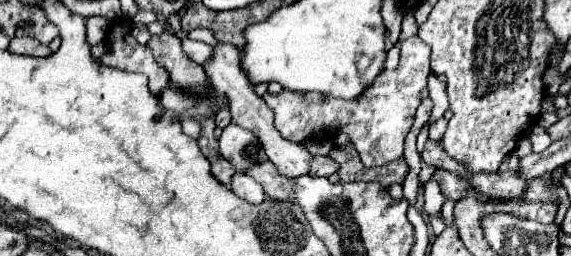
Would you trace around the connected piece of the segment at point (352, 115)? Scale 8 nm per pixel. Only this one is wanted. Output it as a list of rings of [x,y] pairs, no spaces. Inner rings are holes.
[[[412,36],[412,46],[402,48],[396,70],[382,70],[374,84],[356,100],[322,96],[318,92],[294,92],[282,88],[280,94],[266,92],[262,98],[276,116],[276,128],[290,142],[334,138],[340,132],[348,134],[366,166],[382,166],[404,158],[404,138],[414,124],[416,108],[420,106],[420,90],[426,88],[430,76],[430,46],[418,36]]]

